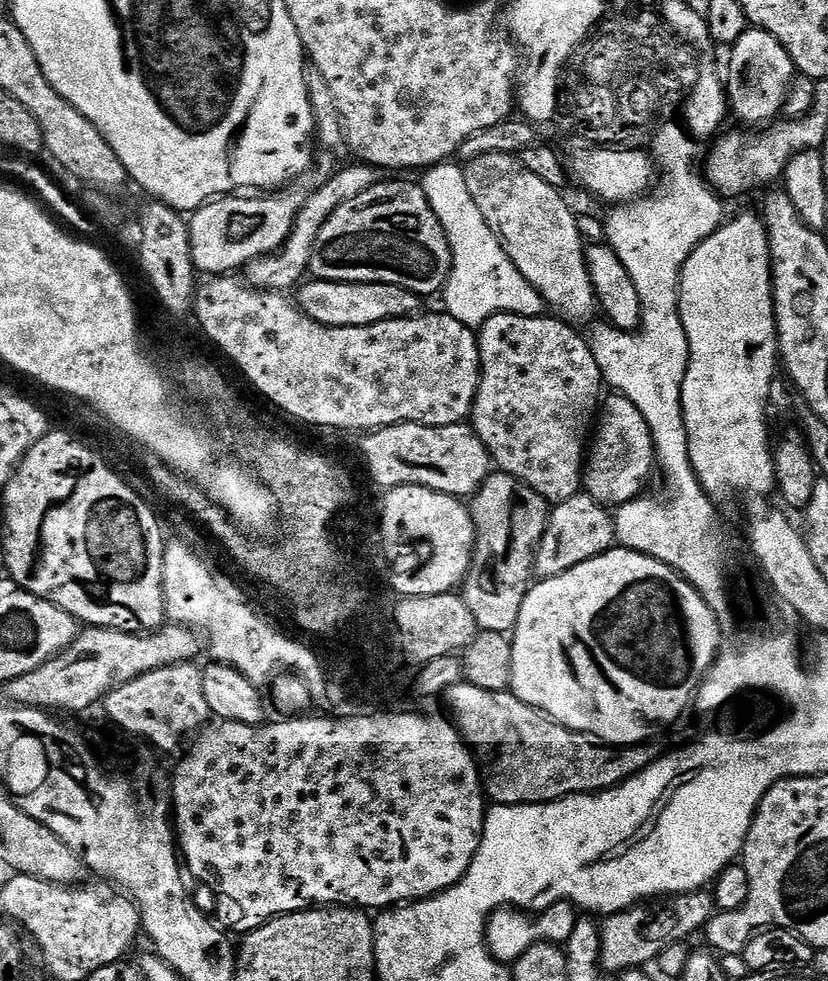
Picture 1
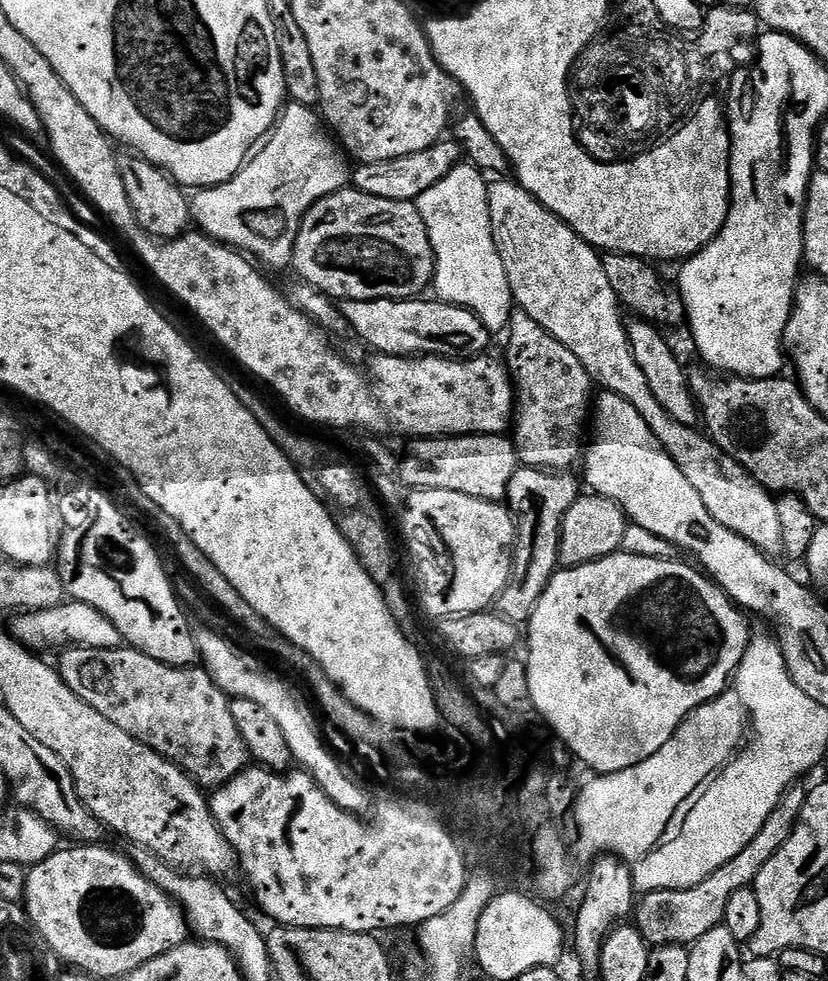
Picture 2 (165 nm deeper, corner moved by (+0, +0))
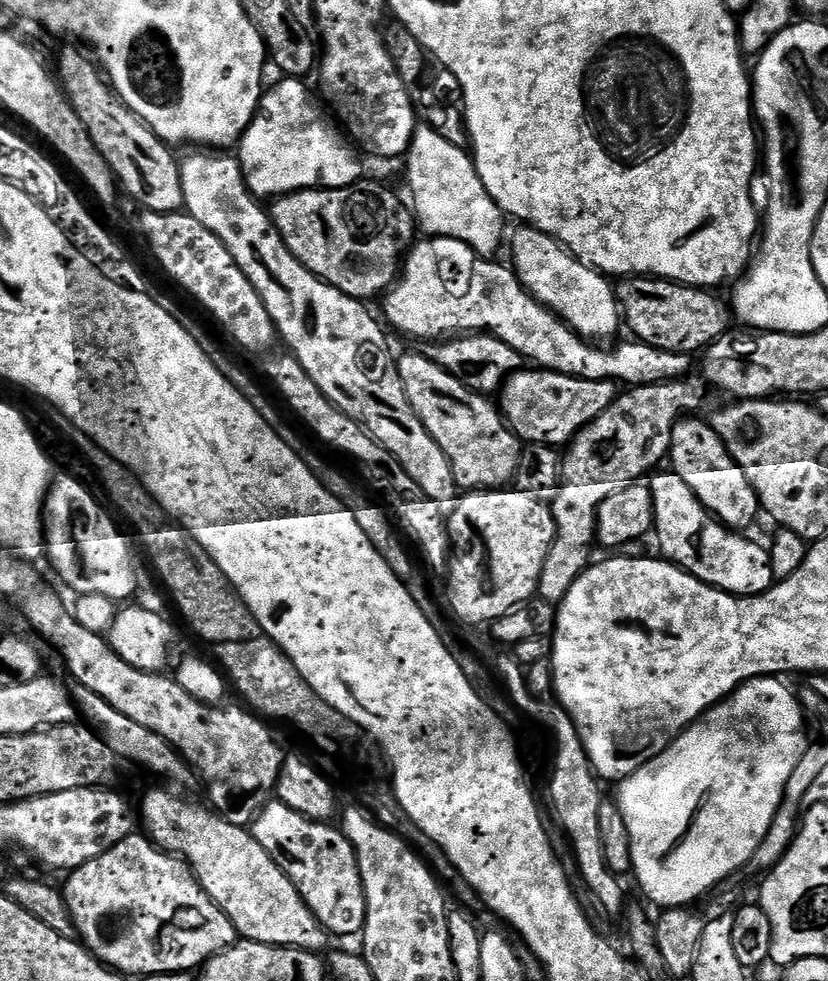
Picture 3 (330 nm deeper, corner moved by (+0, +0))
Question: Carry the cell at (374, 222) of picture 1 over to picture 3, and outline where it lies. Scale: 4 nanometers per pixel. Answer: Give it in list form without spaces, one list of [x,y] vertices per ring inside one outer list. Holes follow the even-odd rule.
[[[357,182],[350,188],[306,188],[303,192],[289,192],[270,208],[272,222],[294,258],[318,279],[361,302],[367,301],[367,296],[387,293],[396,283],[402,272],[402,261],[418,236],[418,221],[405,201],[404,205],[390,189],[380,184],[364,183]]]

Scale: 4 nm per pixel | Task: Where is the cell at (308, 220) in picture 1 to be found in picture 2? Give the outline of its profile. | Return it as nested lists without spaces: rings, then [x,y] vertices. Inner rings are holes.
[[[441,138],[436,141],[433,148],[422,150],[418,154],[406,154],[406,158],[390,158],[386,162],[357,163],[350,172],[351,187],[357,188],[362,194],[370,194],[374,198],[390,198],[394,202],[413,202],[426,194],[430,186],[438,186],[450,170],[461,163],[462,149],[455,140]]]

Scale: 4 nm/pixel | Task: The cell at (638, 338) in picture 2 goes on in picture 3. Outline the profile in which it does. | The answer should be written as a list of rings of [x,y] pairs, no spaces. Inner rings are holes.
[[[681,418],[674,426],[670,453],[671,471],[682,478],[690,486],[690,490],[694,490],[698,502],[702,502],[704,509],[712,513],[725,528],[748,530],[744,528],[755,522],[756,515],[761,515],[760,499],[756,497],[756,491],[750,486],[746,474],[742,474],[742,466],[734,462],[711,423],[707,419],[696,419],[700,418]]]

